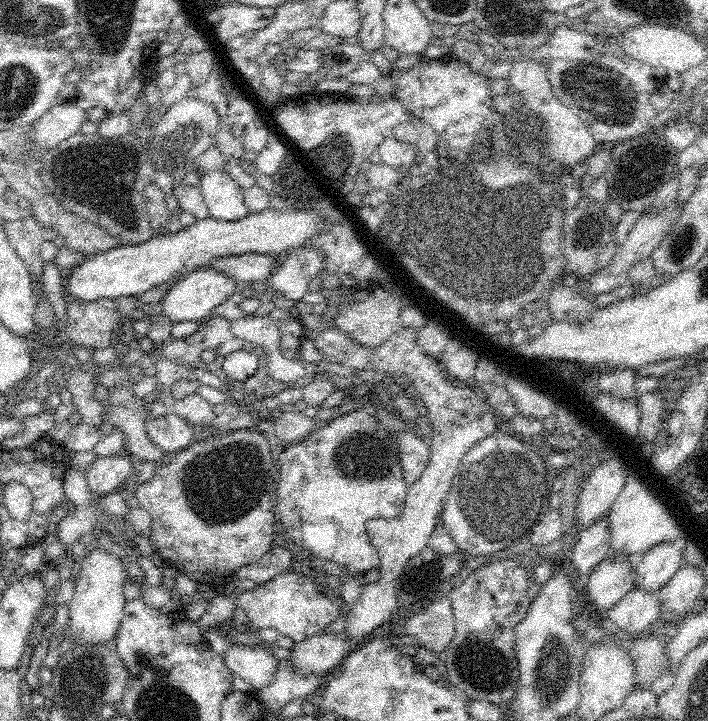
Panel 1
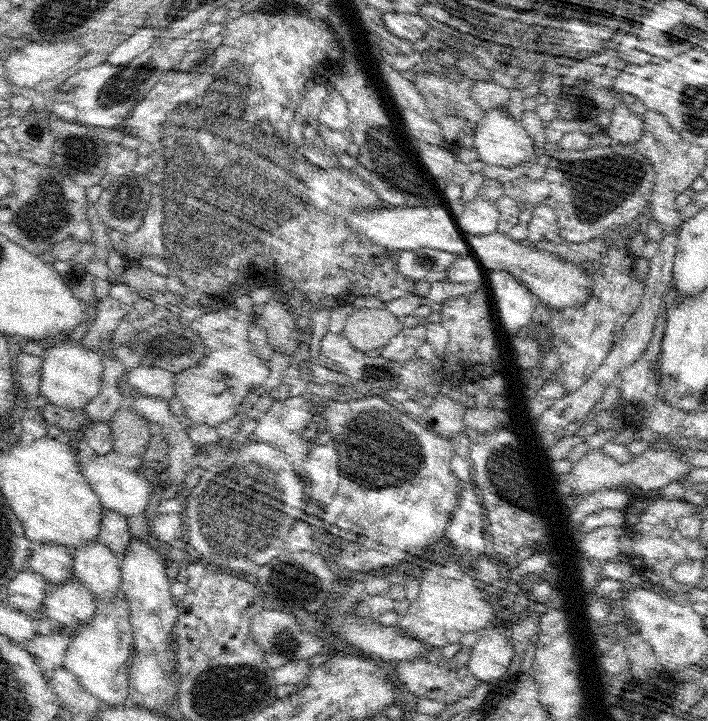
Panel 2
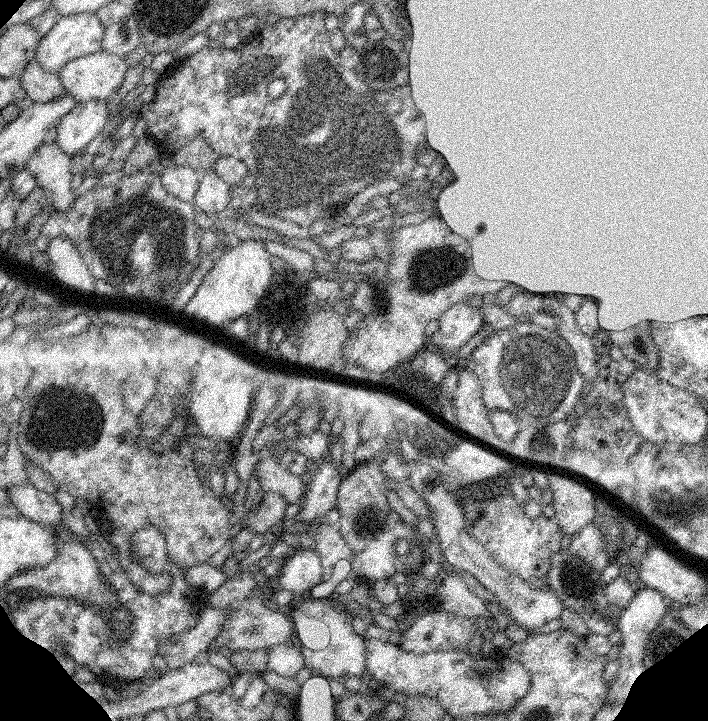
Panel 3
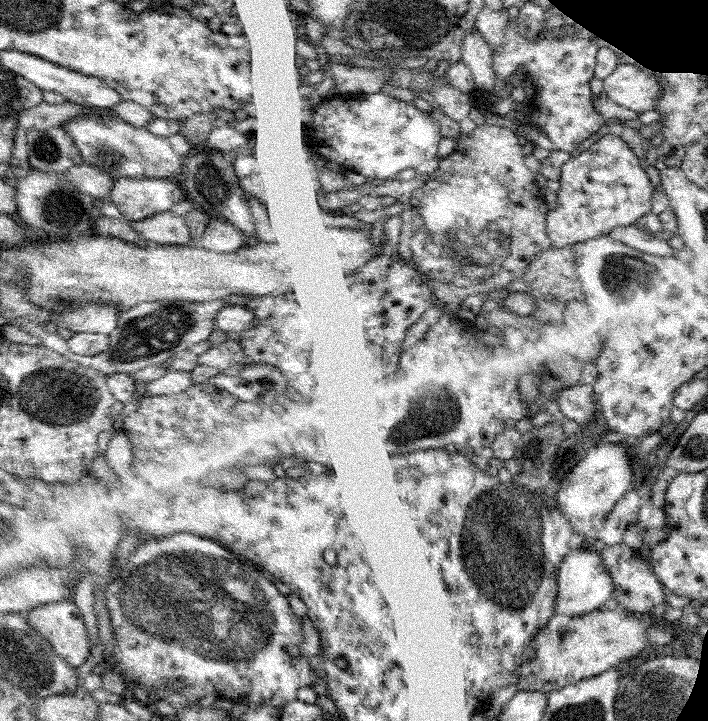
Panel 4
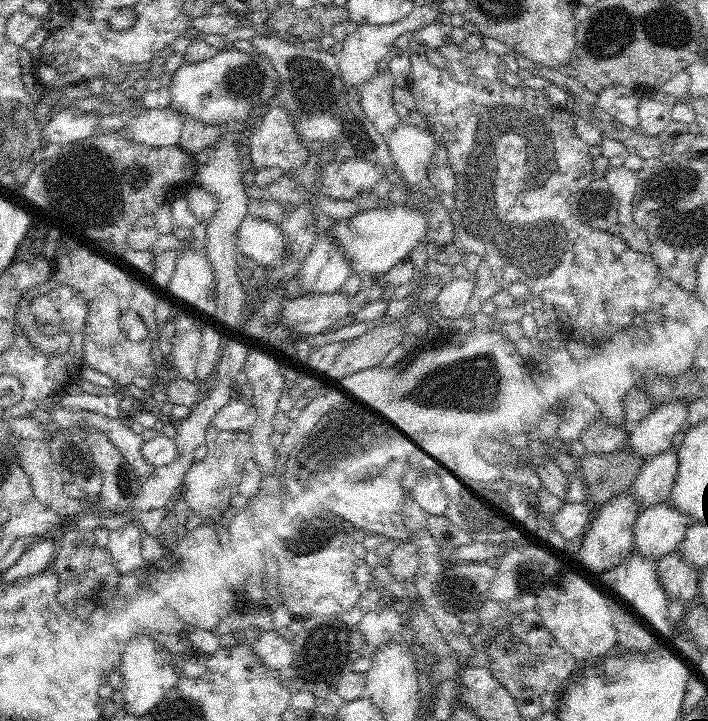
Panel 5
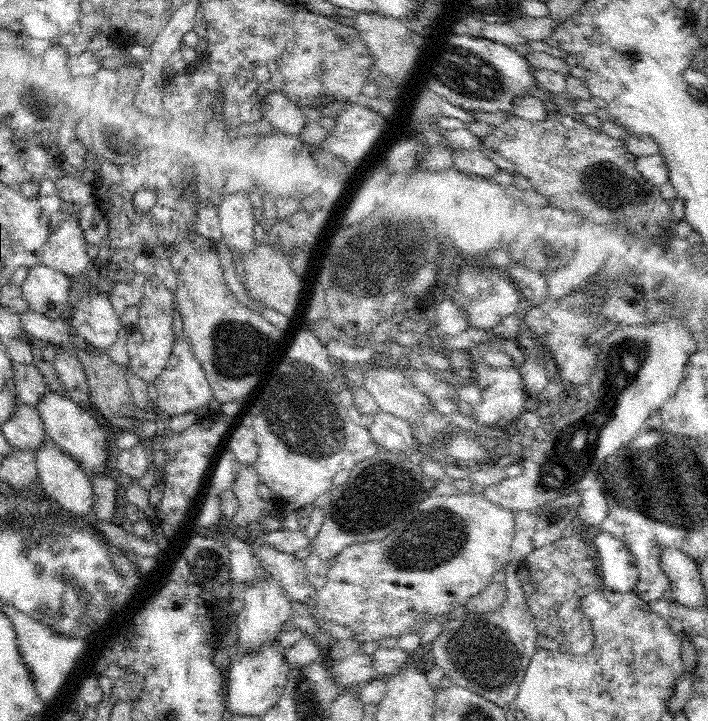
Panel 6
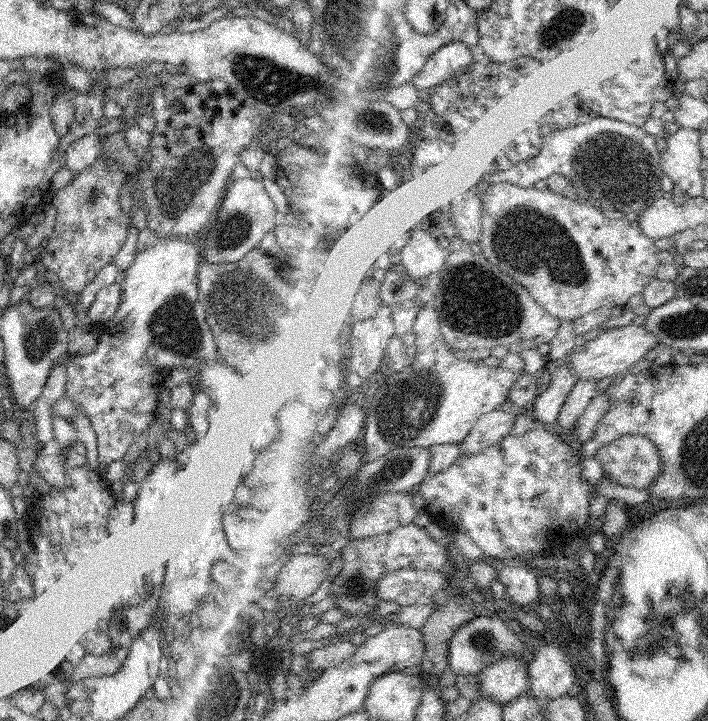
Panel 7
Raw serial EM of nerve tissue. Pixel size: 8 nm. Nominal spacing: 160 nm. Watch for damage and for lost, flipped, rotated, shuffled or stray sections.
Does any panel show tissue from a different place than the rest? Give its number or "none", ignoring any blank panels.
4

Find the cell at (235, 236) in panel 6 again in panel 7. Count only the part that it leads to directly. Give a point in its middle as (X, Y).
(239, 532)

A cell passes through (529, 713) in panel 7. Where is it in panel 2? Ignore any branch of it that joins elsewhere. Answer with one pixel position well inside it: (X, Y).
(92, 563)

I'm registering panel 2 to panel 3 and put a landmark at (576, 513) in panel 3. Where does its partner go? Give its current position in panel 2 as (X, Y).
(368, 633)

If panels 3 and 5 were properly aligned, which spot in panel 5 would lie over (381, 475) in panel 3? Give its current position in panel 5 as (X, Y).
(248, 467)

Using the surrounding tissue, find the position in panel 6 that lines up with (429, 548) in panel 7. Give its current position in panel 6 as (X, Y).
(175, 387)

